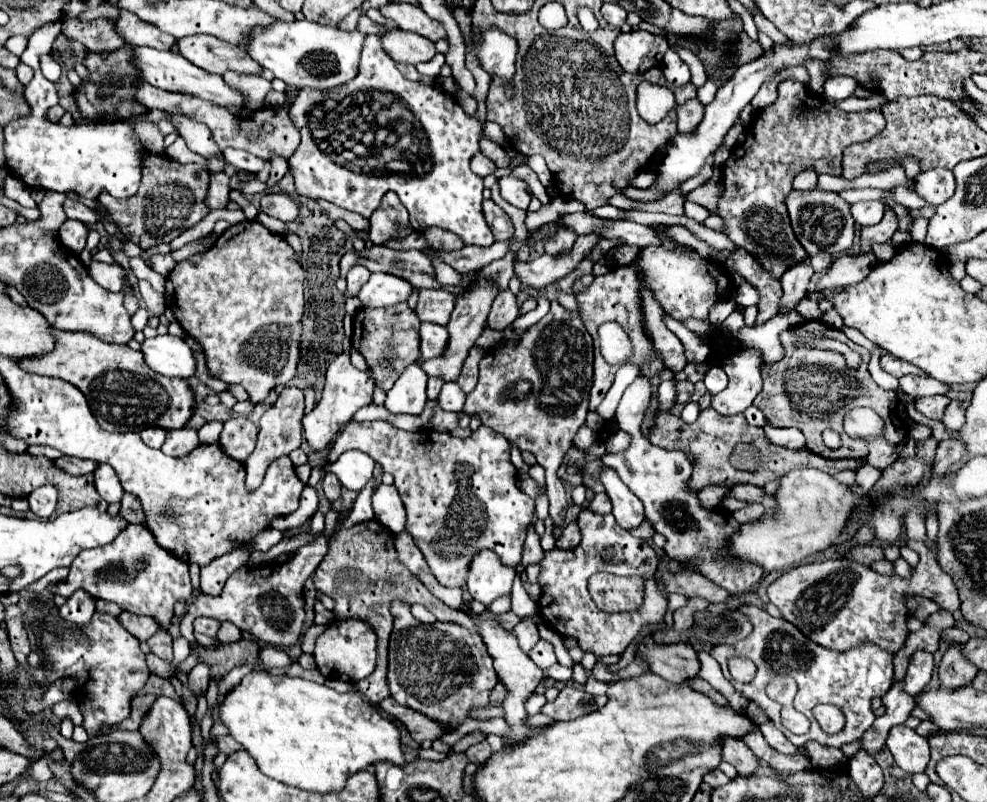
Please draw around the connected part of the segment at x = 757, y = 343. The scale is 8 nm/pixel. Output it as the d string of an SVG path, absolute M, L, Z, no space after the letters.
M792 310L788 313L778 313L764 325L754 325L754 327L742 327L738 331L738 339L742 341L744 347L756 347L764 353L764 363L772 365L778 363L784 357L784 347L780 343L780 333L784 329L802 325L804 319L800 314Z

